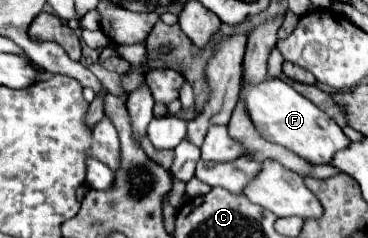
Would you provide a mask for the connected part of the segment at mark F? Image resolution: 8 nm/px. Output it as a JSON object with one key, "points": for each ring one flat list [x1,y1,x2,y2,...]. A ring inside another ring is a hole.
{"points":[[266,78,260,84,242,82,240,98,254,128,262,138,292,150,312,164,328,164,338,150,350,144,350,140,342,134,342,128,328,114,320,112,310,100,306,100,280,78]]}

